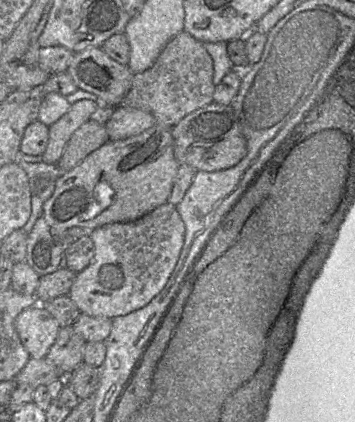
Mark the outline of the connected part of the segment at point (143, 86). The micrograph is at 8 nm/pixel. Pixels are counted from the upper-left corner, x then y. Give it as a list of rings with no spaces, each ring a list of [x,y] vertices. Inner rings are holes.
[[[182,30],[166,43],[150,68],[134,74],[131,88],[121,105],[147,111],[155,117],[156,123],[171,128],[187,114],[213,102],[216,86],[213,82],[213,73],[213,61],[204,44]]]

